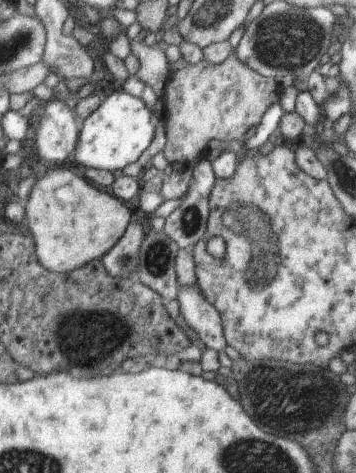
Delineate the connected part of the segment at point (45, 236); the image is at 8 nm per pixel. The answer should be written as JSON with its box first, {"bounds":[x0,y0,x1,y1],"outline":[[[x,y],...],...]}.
{"bounds":[24,165,132,273],"outline":[[[60,165],[48,169],[46,175],[36,181],[25,205],[24,217],[34,237],[38,264],[54,273],[69,273],[94,259],[102,260],[125,236],[132,219],[122,201],[106,191],[98,191],[86,179],[80,181],[80,175]]]}

